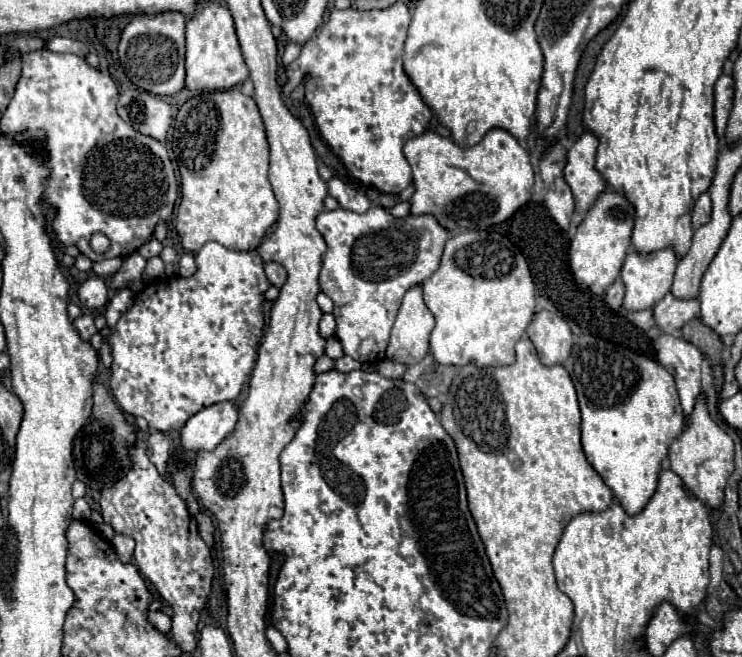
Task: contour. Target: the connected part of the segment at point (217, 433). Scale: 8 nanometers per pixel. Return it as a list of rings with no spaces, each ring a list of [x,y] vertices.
[[[231,401],[215,403],[195,413],[181,429],[181,445],[187,451],[213,451],[235,427],[237,405]]]

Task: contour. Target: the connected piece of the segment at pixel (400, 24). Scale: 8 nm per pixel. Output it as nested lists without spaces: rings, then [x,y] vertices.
[[[401,2],[387,7],[387,9],[381,9],[381,11],[359,11],[359,9],[345,9],[345,11],[339,11],[339,9],[333,9],[331,11],[331,17],[329,21],[323,25],[323,29],[309,41],[301,47],[301,55],[287,67],[287,85],[285,87],[297,87],[305,75],[309,75],[311,79],[305,83],[305,99],[307,103],[311,105],[313,109],[313,115],[315,115],[315,123],[317,123],[317,129],[321,133],[321,137],[329,143],[329,147],[333,149],[333,153],[343,161],[343,165],[349,169],[349,173],[359,179],[361,183],[365,185],[373,185],[377,187],[379,191],[383,193],[389,193],[389,195],[399,195],[409,183],[411,183],[411,167],[403,155],[403,143],[415,135],[421,135],[425,129],[427,129],[427,123],[431,119],[431,109],[423,103],[423,99],[419,97],[417,89],[411,85],[411,81],[407,77],[403,69],[403,54],[404,54],[404,43],[407,37],[407,31],[411,23],[411,13],[409,9],[403,5]]]

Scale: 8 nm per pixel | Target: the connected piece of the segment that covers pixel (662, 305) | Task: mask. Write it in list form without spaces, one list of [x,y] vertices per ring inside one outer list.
[[[669,293],[653,309],[657,333],[679,331],[687,321],[691,321],[697,315],[699,315],[697,299],[675,299]]]

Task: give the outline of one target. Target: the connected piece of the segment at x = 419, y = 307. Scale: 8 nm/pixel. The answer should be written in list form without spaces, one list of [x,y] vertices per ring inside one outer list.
[[[413,287],[403,297],[397,313],[391,341],[387,345],[387,359],[403,365],[419,363],[429,351],[429,333],[435,327],[435,319],[423,303],[421,287]]]

